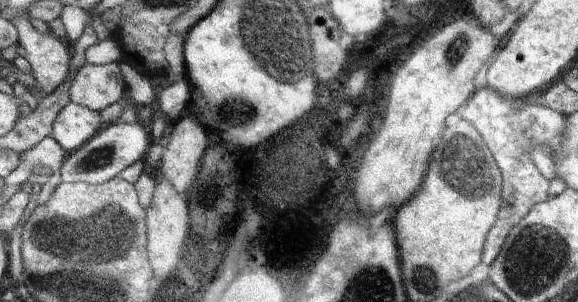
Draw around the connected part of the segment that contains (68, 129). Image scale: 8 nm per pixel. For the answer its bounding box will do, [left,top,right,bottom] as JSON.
[52,102,105,152]

